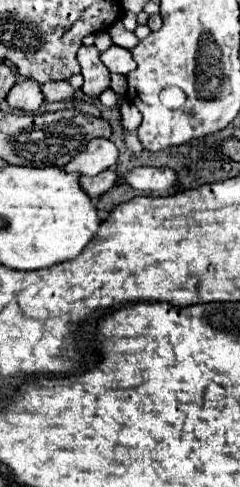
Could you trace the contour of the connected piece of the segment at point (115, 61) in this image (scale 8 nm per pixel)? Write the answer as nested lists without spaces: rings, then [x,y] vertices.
[[[112,44],[106,52],[102,52],[102,54],[100,54],[100,60],[102,60],[104,66],[106,66],[110,72],[114,72],[114,74],[126,76],[128,72],[136,70],[136,62],[134,62],[130,50],[120,48],[120,46],[116,46],[116,44]]]

